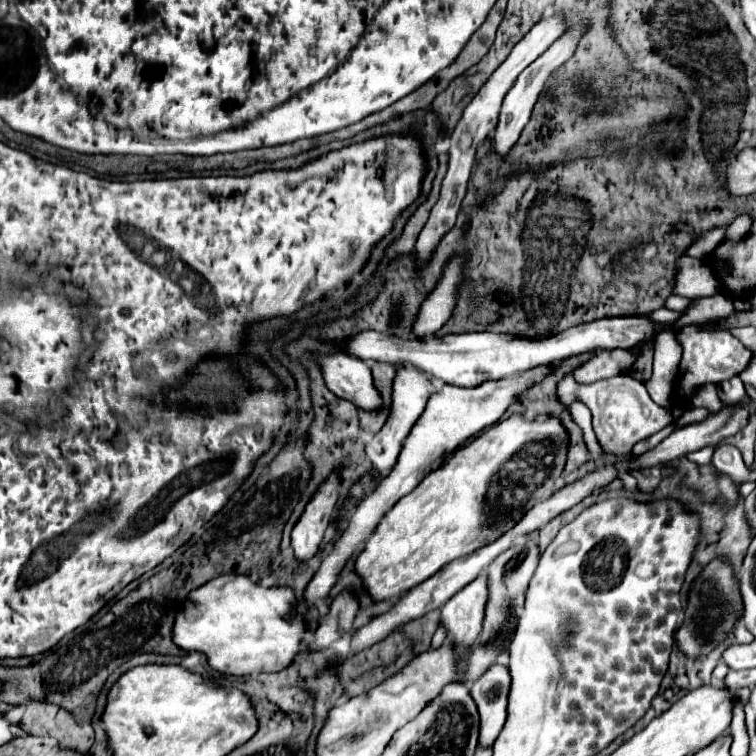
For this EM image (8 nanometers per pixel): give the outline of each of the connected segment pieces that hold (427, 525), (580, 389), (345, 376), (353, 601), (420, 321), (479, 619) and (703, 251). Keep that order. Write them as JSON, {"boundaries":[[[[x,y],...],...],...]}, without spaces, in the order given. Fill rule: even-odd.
{"boundaries":[[[[511,415],[505,421],[495,423],[475,437],[469,445],[463,445],[451,453],[441,467],[431,471],[409,495],[401,497],[389,513],[381,519],[365,543],[363,553],[355,561],[355,571],[369,589],[373,601],[385,601],[399,597],[421,581],[429,579],[445,563],[465,557],[475,549],[489,545],[499,535],[527,513],[533,505],[547,499],[555,491],[555,481],[561,477],[567,463],[569,433],[557,417],[545,417],[543,421],[529,421],[523,415]]],[[[621,373],[613,379],[605,379],[605,381],[597,381],[593,385],[579,385],[575,383],[573,375],[567,375],[559,387],[557,387],[557,395],[561,399],[561,403],[565,403],[567,407],[579,399],[583,401],[591,413],[593,413],[593,431],[597,435],[599,445],[603,447],[603,455],[627,455],[631,453],[633,445],[641,439],[651,437],[653,433],[661,431],[663,427],[671,425],[673,415],[669,409],[657,405],[643,383],[635,381],[633,377]]],[[[321,355],[323,377],[327,387],[341,399],[351,401],[363,411],[381,411],[381,393],[373,387],[371,369],[365,361],[351,355]]],[[[351,589],[341,591],[333,603],[327,615],[321,617],[319,629],[311,641],[311,649],[323,649],[329,647],[333,641],[343,637],[353,629],[353,621],[359,609],[359,601]]],[[[451,259],[439,285],[435,287],[435,293],[431,293],[431,297],[427,297],[427,301],[423,301],[421,305],[413,333],[417,339],[435,333],[451,317],[459,281],[461,281],[461,259]]],[[[477,577],[475,581],[471,581],[471,585],[467,585],[467,589],[461,589],[461,593],[451,597],[441,609],[441,623],[447,629],[447,639],[453,645],[453,651],[455,651],[455,657],[459,663],[463,663],[469,657],[473,643],[477,641],[477,637],[481,633],[485,603],[487,603],[487,581],[485,581],[485,577]]],[[[715,229],[715,233],[707,233],[699,241],[695,241],[697,245],[691,245],[691,249],[687,251],[687,255],[699,257],[699,259],[707,259],[715,251],[715,247],[719,245],[719,241],[723,239],[723,233],[725,233],[725,229]]]]}

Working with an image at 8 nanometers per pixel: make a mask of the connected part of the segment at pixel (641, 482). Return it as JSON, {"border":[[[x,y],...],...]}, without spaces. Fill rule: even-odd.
{"border":[[[633,471],[633,473],[631,473],[631,476],[637,479],[638,486],[641,490],[650,493],[654,493],[657,490],[661,481],[660,478],[656,478],[650,475],[645,476],[640,471]]]}

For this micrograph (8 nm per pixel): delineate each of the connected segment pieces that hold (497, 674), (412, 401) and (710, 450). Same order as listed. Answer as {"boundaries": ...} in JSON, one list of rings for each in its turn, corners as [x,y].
{"boundaries":[[[[493,665],[479,681],[471,685],[471,697],[475,699],[481,715],[479,745],[493,745],[505,723],[507,689],[511,677],[505,665]]],[[[403,367],[403,369],[397,371],[397,377],[393,381],[393,409],[391,409],[391,415],[389,415],[387,423],[383,425],[383,429],[365,447],[367,459],[371,461],[371,465],[379,473],[387,473],[387,471],[391,471],[395,467],[395,461],[397,461],[399,451],[401,451],[401,445],[403,445],[407,433],[411,431],[411,425],[423,413],[423,409],[427,405],[427,397],[431,393],[435,393],[435,385],[431,383],[431,379],[423,371],[419,371],[415,367]]],[[[707,446],[699,451],[689,453],[687,458],[698,465],[707,465],[712,462],[714,451],[715,447]]]]}

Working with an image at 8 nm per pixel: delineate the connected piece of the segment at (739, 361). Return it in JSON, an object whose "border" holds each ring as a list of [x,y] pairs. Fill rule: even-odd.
{"border":[[[687,325],[677,331],[677,341],[683,347],[683,357],[679,363],[679,375],[675,381],[675,389],[671,393],[673,405],[687,403],[689,397],[703,385],[713,383],[719,385],[733,375],[739,375],[751,361],[751,351],[729,331],[709,331],[695,325]]]}

